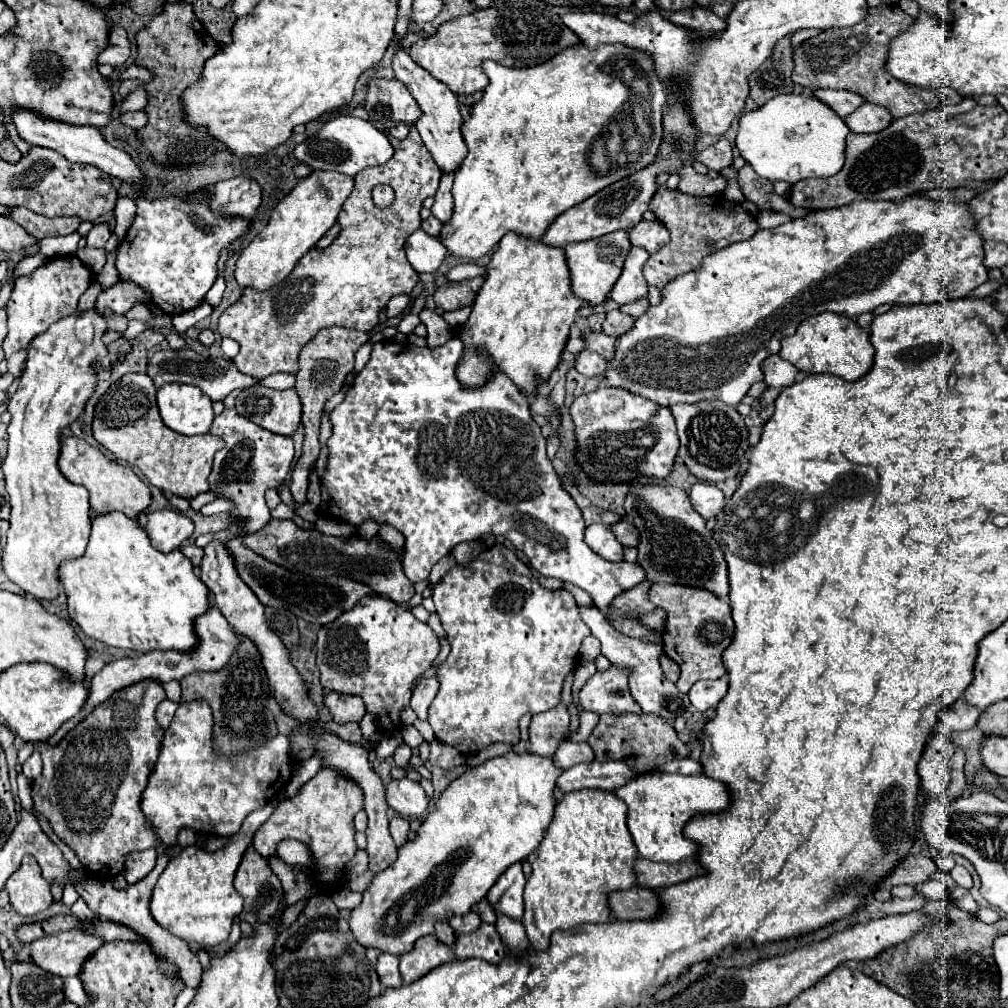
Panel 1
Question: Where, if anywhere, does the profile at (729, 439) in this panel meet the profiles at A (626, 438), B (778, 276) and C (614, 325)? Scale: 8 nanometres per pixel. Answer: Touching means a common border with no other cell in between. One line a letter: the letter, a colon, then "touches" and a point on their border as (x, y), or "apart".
A: touches (676, 430)
B: touches (705, 400)
C: apart

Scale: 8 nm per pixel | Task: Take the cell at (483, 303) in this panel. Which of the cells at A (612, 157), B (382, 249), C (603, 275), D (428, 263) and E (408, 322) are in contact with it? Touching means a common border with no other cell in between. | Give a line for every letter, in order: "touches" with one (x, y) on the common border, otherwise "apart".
A: touches (518, 235)
B: apart
C: touches (569, 279)
D: apart
E: apart

